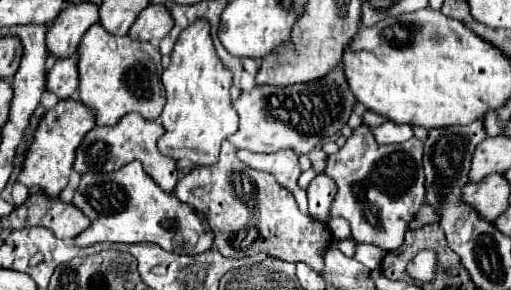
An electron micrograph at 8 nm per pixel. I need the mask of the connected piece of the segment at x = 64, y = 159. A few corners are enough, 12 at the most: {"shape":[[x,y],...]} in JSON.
{"shape":[[76,100],[40,118],[16,180],[58,198],[92,128]]}

